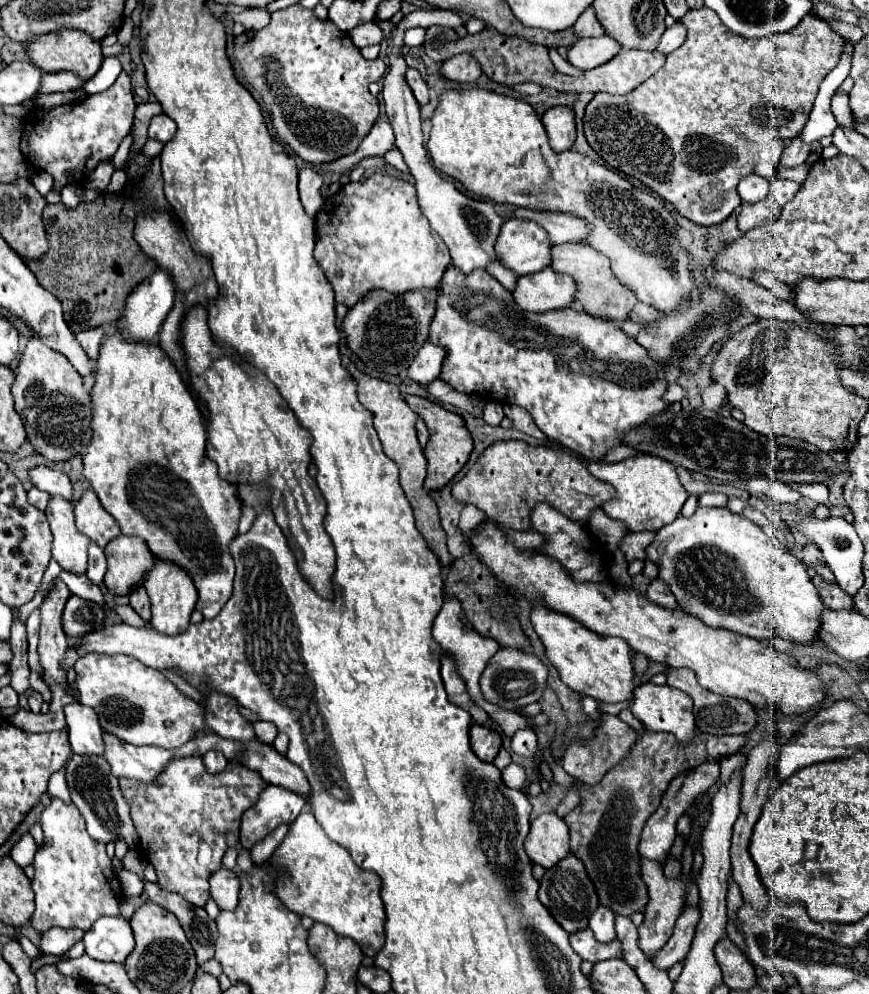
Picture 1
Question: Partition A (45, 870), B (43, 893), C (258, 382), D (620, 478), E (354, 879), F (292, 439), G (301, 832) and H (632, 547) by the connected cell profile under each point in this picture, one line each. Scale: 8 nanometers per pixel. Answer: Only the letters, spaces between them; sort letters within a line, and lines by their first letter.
A B
C F
D
E G
H

